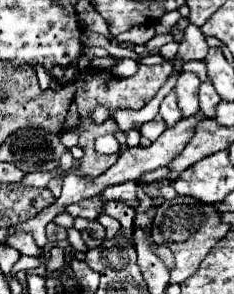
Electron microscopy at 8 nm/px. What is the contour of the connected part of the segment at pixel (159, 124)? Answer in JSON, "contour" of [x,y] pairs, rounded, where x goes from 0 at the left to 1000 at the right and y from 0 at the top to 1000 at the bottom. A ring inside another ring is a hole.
{"contour":[[[671,391],[654,412],[637,412],[637,418],[620,418],[620,425],[603,425],[603,459],[620,459],[628,473],[645,473],[645,480],[662,480],[697,446],[714,439],[714,425],[705,425],[705,412]]]}

